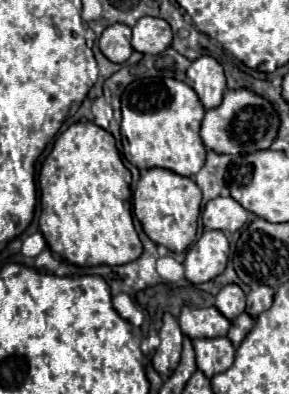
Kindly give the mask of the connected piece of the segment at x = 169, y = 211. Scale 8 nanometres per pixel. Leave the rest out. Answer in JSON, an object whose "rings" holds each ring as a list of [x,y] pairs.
{"rings":[[[158,167],[146,171],[134,191],[134,215],[142,223],[144,233],[152,241],[156,241],[156,245],[164,245],[174,253],[186,251],[188,245],[194,241],[198,229],[200,203],[202,193],[192,179]]]}

